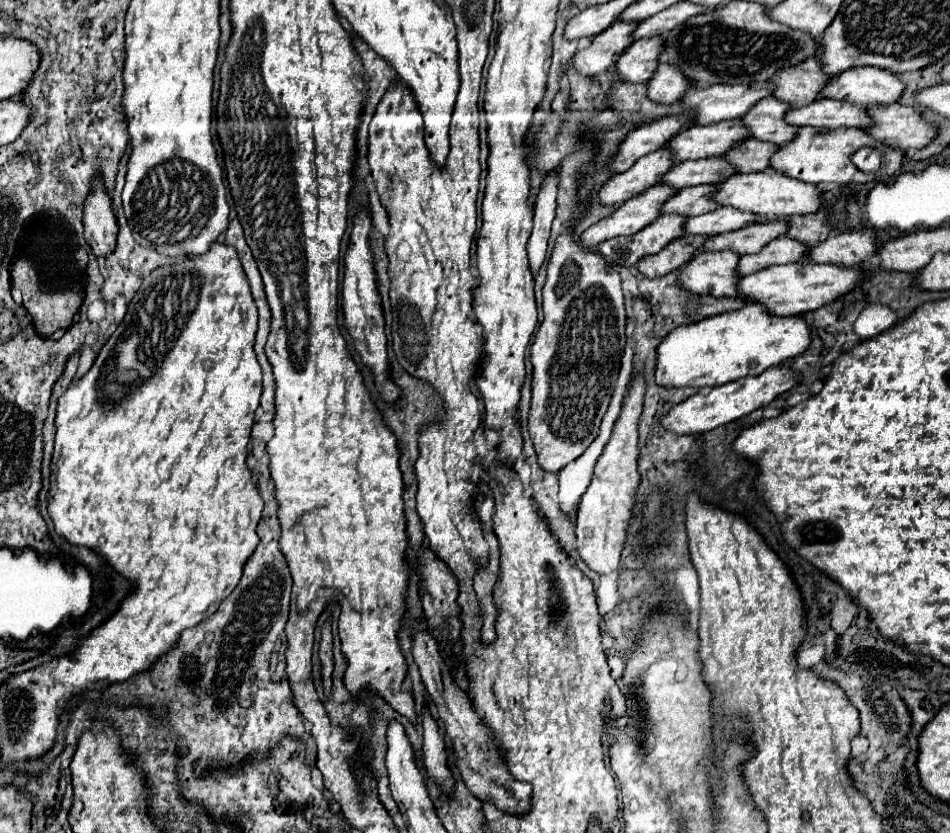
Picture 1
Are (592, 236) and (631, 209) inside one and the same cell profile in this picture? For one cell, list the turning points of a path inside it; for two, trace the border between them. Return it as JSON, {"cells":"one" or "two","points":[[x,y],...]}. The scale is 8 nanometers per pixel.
{"cells":"one","points":[[615,227]]}

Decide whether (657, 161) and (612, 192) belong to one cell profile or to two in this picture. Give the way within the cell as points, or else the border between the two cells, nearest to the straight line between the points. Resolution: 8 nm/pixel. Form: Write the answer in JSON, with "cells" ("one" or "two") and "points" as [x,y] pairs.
{"cells":"one","points":[[630,186]]}

